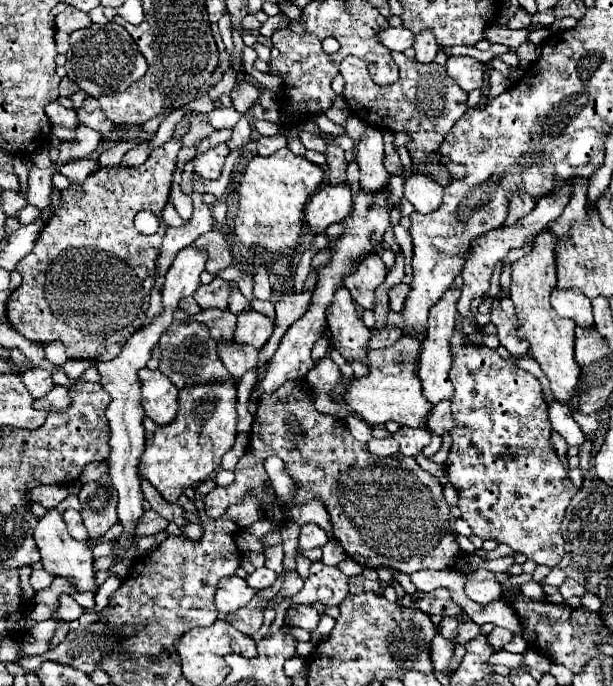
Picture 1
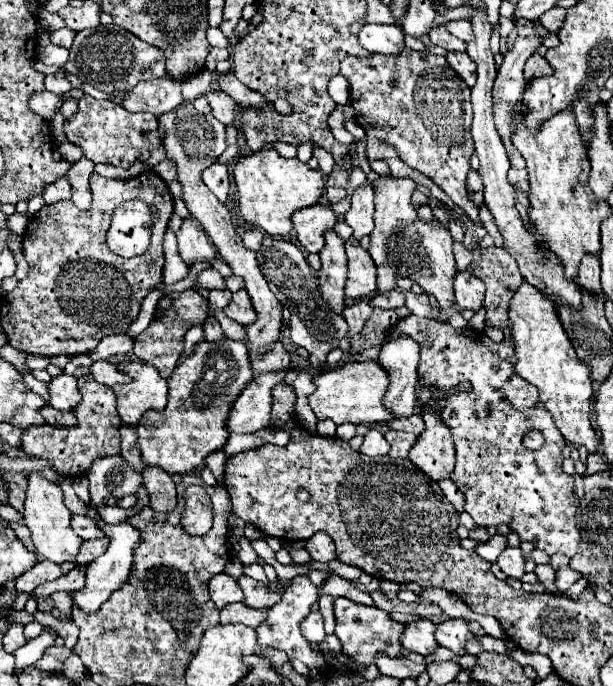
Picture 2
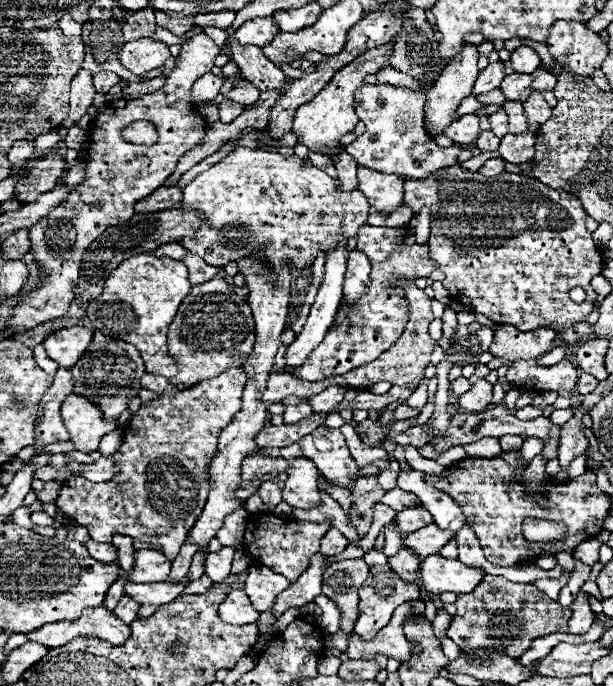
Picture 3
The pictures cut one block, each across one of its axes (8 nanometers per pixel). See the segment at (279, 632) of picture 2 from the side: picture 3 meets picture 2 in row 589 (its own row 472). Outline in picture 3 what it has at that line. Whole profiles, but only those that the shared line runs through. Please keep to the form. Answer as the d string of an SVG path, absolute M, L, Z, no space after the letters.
M292 458L290 470L288 470L288 480L284 482L282 488L282 498L294 508L302 510L312 510L320 506L320 490L316 486L318 470L312 464L312 460L304 458Z

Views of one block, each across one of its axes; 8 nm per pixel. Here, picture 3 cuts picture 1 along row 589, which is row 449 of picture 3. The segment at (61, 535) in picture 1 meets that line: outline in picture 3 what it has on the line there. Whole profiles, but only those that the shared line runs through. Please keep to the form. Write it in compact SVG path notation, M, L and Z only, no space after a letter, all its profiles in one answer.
M70 394L64 400L60 416L70 434L70 442L76 450L84 454L98 450L102 436L116 428L116 422L108 422L100 414L102 412L98 410L98 406L88 402L84 396Z

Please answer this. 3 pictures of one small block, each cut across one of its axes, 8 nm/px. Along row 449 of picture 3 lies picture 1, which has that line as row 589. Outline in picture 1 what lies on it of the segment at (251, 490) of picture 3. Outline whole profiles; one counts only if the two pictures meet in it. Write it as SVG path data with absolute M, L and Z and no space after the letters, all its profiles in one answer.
M266 566L256 568L256 570L246 578L248 586L252 586L252 588L256 588L256 590L262 590L262 588L272 586L274 580L276 580L276 572L270 570L270 568L266 568Z

